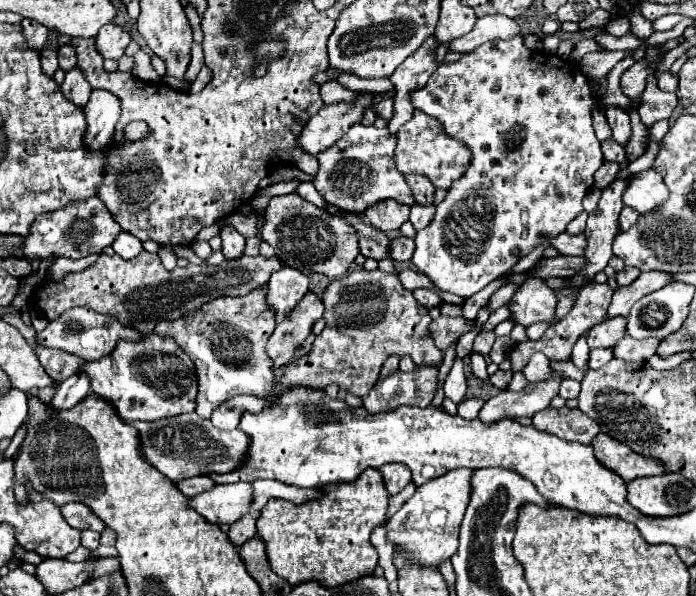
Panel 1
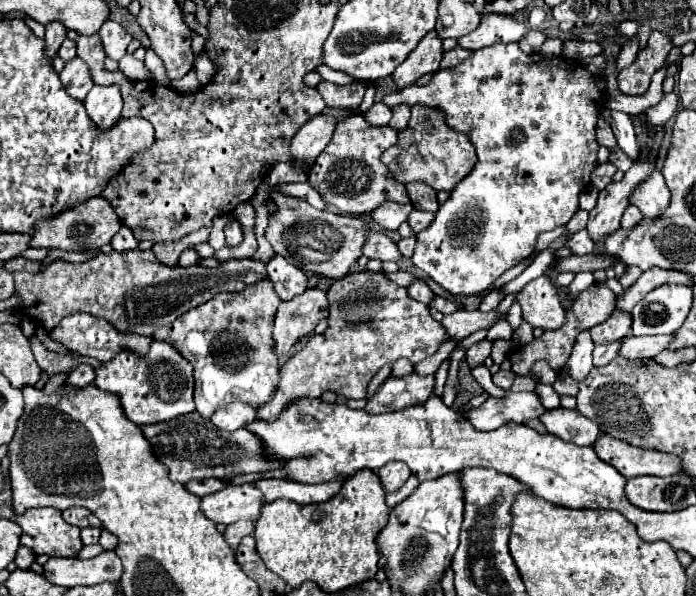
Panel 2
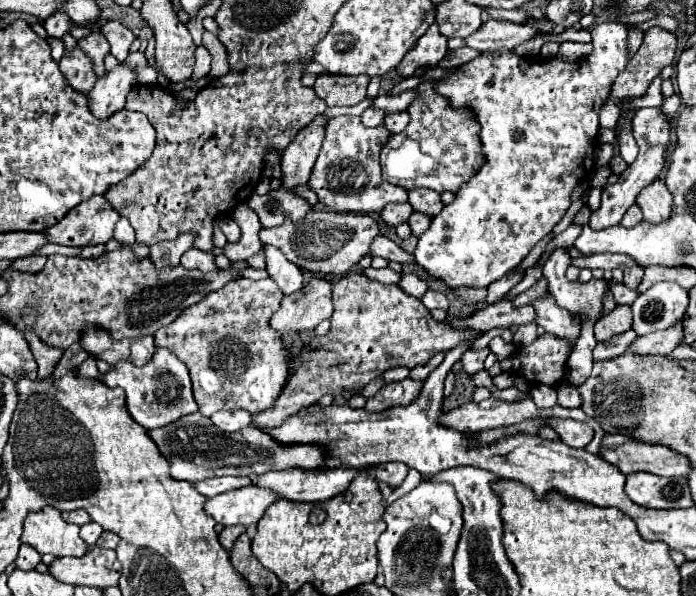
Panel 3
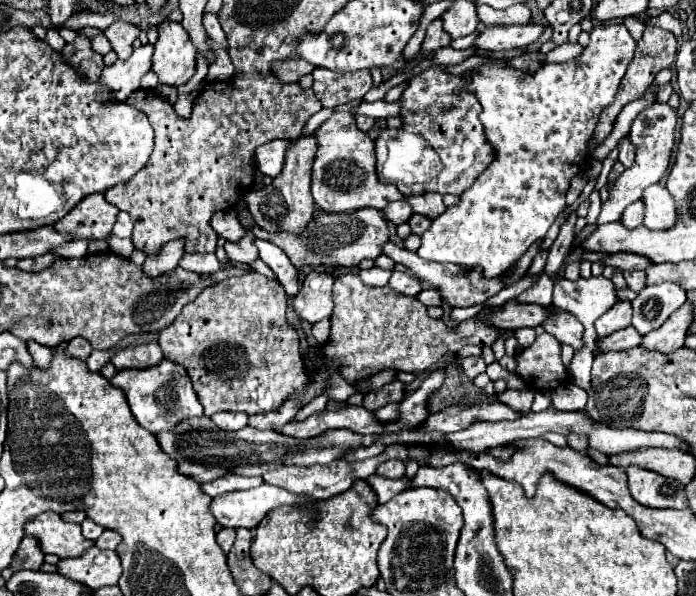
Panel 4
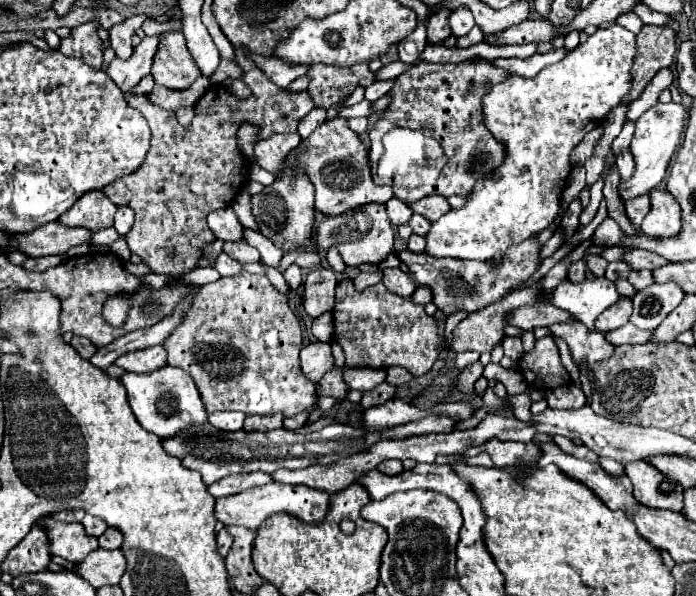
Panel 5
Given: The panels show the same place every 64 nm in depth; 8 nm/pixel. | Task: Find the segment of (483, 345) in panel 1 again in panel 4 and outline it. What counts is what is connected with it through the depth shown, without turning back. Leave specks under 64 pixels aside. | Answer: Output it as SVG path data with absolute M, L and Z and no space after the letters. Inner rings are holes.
M478 356L478 358L466 358L466 360L460 360L460 366L462 366L464 374L466 374L470 380L474 380L478 374L486 372L486 364L484 364L482 356Z

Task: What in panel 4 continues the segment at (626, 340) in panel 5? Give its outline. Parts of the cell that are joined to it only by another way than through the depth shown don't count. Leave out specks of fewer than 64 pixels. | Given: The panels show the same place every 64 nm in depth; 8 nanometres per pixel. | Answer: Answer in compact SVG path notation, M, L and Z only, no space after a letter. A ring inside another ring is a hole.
M626 326L606 338L600 338L600 350L602 352L610 352L610 350L626 350L626 348L634 348L642 344L642 334L638 334L638 330L634 330L634 326Z

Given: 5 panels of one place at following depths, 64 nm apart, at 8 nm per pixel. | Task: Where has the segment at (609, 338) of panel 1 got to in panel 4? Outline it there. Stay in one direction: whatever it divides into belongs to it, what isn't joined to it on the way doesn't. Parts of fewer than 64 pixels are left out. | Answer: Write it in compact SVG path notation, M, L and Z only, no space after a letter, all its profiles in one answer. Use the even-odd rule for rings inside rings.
M628 300L616 302L602 318L598 318L598 322L596 322L598 338L604 338L616 330L630 326L630 318L632 318L632 304Z

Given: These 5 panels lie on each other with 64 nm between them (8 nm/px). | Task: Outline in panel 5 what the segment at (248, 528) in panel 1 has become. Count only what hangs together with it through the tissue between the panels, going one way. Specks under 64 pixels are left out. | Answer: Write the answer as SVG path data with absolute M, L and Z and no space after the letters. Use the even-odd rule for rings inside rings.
M220 530L216 534L216 542L218 542L218 554L226 556L228 550L230 550L230 546L232 546L232 536L226 530Z

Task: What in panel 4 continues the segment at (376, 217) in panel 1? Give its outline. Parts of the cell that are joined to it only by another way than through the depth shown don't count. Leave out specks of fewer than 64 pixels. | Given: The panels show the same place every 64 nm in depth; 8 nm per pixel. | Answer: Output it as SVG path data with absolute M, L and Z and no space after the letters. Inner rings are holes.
M406 200L390 202L390 206L384 208L384 216L394 224L402 224L402 222L408 222L408 218L412 216L412 208Z

